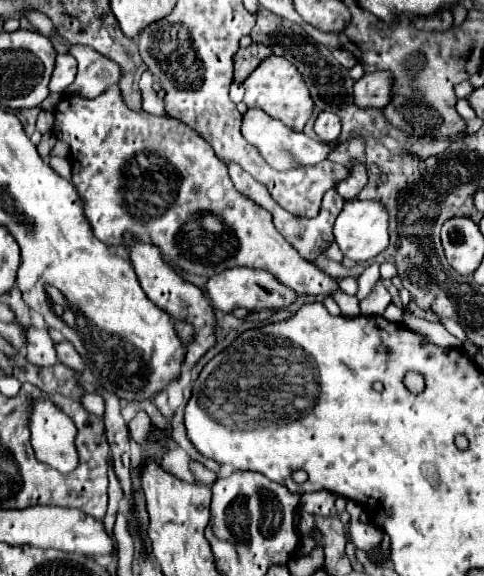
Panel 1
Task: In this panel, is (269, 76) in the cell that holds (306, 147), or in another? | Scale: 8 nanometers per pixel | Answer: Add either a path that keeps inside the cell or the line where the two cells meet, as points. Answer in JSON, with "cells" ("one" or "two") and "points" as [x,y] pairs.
{"cells":"two","points":[[248,107],[260,107],[271,117],[282,121],[288,128],[294,129],[296,132],[302,132]]}

